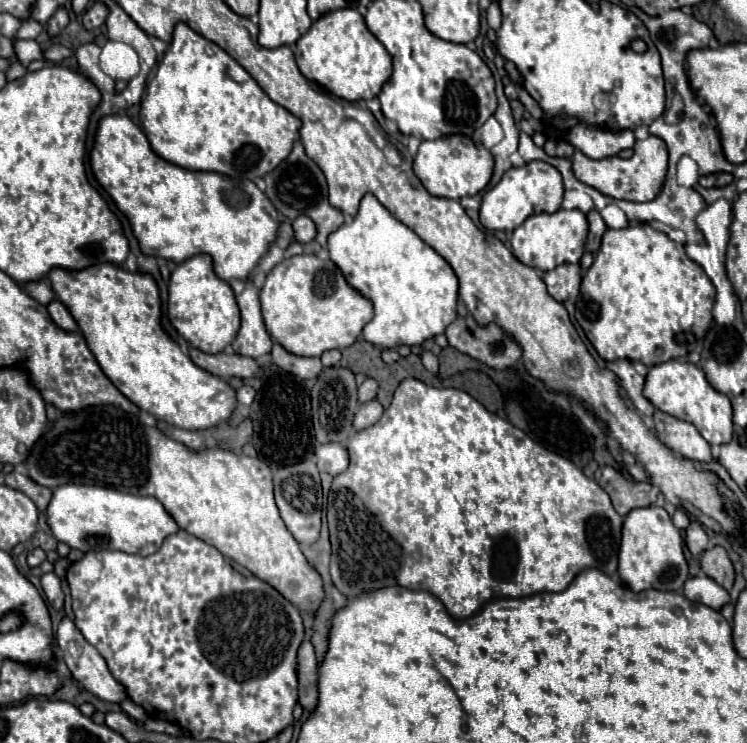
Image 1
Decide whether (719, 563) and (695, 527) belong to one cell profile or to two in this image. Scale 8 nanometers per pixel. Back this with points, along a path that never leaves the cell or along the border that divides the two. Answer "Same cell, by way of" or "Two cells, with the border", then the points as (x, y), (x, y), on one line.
Two cells, with the border (699, 560), (700, 556), (702, 556), (702, 554), (705, 553), (705, 551), (708, 551), (714, 544)

